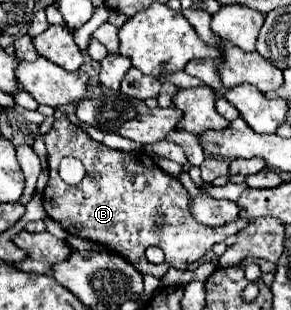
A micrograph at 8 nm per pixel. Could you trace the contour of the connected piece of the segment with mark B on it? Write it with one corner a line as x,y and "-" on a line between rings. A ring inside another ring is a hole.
68,118
56,120
50,132
44,136
44,142
50,162
50,182
44,190
46,214
60,222
70,234
92,240
94,244
120,254
142,274
152,274
156,278
164,274
160,264
150,264
146,260
144,250
148,246
160,246
164,250
164,266
186,270
186,264
200,260
214,244
224,242
228,236
234,236
248,226
248,220
242,218
220,228
202,226
190,214
190,196
178,182
178,178
164,174
156,166
156,162
148,158
146,152
112,150
92,140
-
64,156
74,156
82,160
86,168
84,180
76,186
66,184
58,176
58,164
-
158,218
164,218
162,226
156,224

